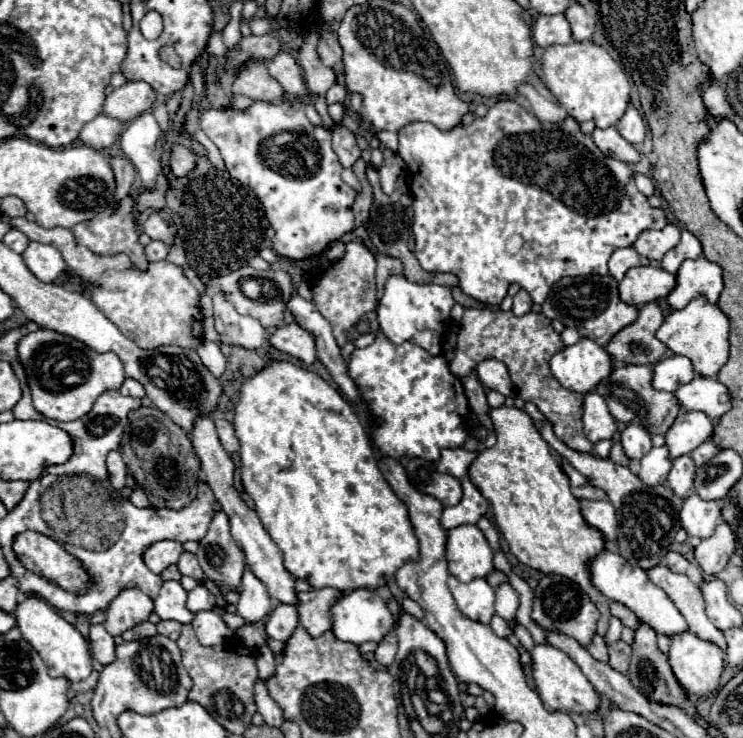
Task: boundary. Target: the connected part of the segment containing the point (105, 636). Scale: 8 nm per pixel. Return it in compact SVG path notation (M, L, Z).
M92 625L90 627L90 651L94 659L98 659L102 665L108 665L116 659L114 655L114 639L104 629L104 625Z

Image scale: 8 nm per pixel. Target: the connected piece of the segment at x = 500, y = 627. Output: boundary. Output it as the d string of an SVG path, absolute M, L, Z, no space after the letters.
M494 617L492 619L492 631L498 635L498 637L508 637L508 635L512 635L512 627L508 625L508 621L506 619L502 619L502 617Z

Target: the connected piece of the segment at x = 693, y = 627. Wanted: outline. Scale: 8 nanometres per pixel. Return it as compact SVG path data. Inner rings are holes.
M652 567L646 571L650 581L664 589L666 595L672 599L672 603L678 607L678 611L684 615L684 619L690 625L690 631L708 643L718 645L722 651L726 649L726 641L720 629L712 625L712 621L706 617L706 603L704 595L698 585L694 585L686 575L672 573L668 567Z

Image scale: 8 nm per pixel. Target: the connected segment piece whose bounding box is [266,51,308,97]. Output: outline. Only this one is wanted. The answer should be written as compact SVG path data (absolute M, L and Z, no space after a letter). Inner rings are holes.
M280 51L276 57L266 61L266 67L268 67L268 73L282 85L286 93L296 97L308 93L302 77L302 67L296 63L296 59L290 53Z

